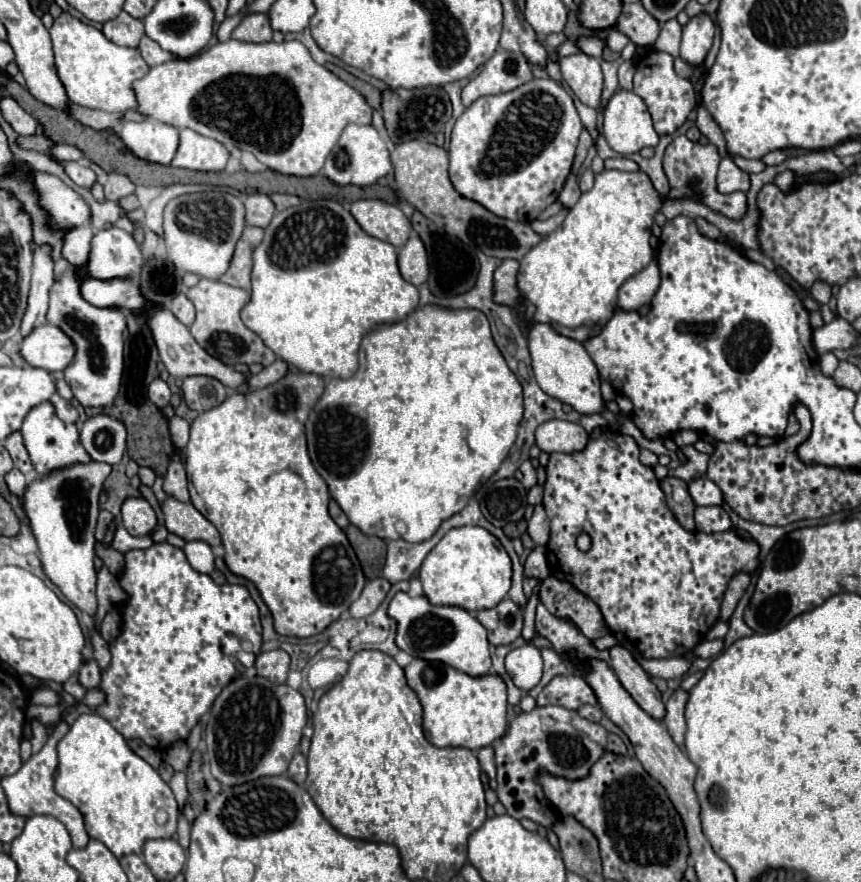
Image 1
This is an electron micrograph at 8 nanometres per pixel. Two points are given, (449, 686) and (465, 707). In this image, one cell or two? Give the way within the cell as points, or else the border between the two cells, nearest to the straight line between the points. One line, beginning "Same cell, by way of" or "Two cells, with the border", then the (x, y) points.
Same cell, by way of (463, 712)

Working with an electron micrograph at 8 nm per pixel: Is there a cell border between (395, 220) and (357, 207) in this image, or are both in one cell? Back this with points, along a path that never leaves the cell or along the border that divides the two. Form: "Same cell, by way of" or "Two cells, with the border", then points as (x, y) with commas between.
Same cell, by way of (395, 215), (375, 204)

